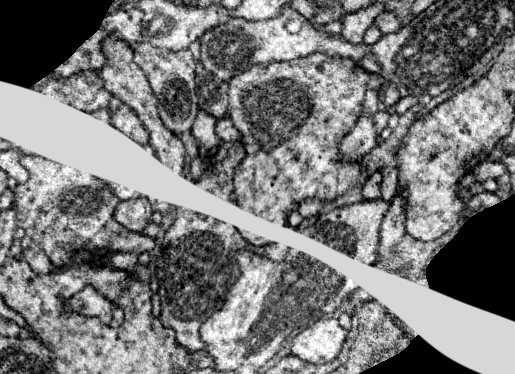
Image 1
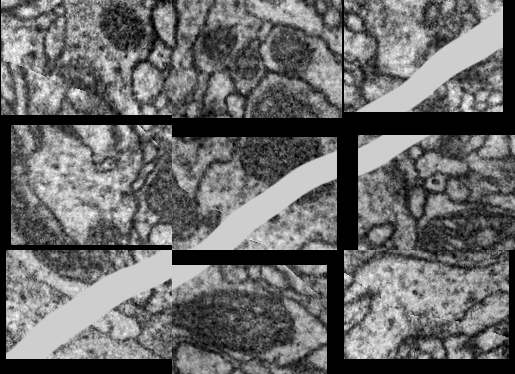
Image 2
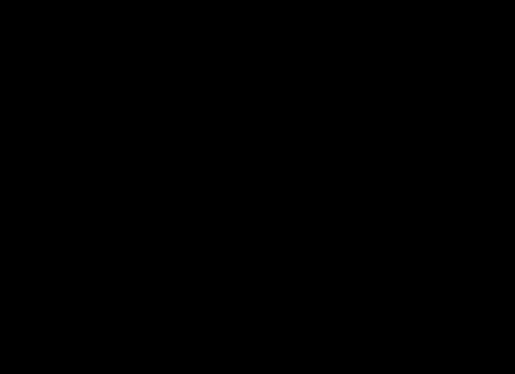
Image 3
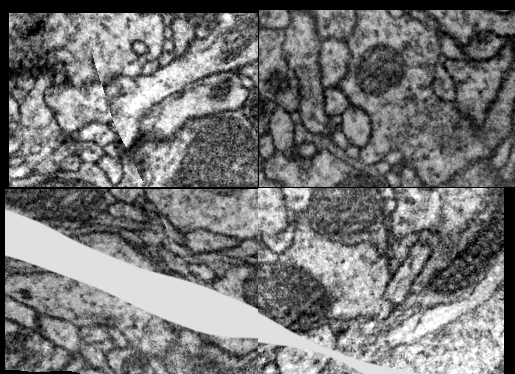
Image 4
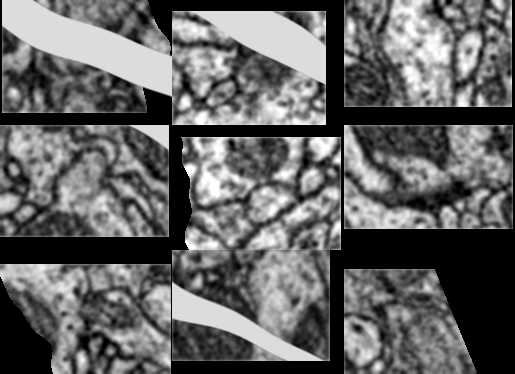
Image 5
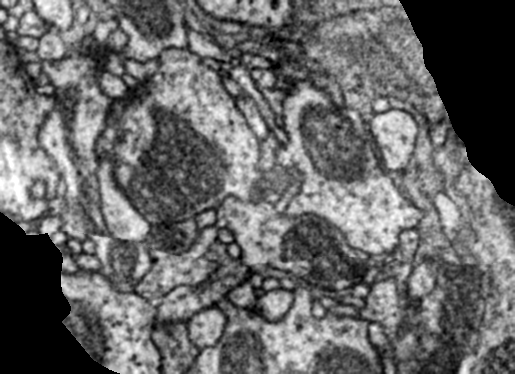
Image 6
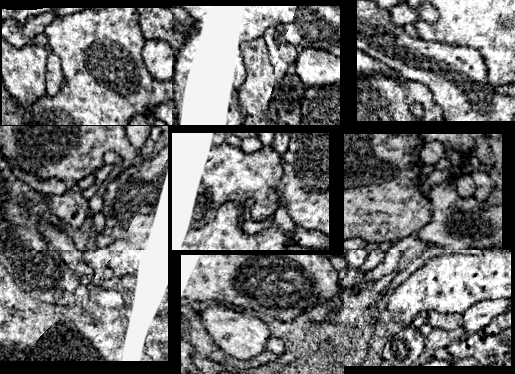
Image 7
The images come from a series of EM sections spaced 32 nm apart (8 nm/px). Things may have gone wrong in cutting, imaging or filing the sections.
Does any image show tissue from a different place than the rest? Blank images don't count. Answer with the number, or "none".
none

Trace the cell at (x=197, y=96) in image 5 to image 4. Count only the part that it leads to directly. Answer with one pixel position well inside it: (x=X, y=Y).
(x=477, y=86)

